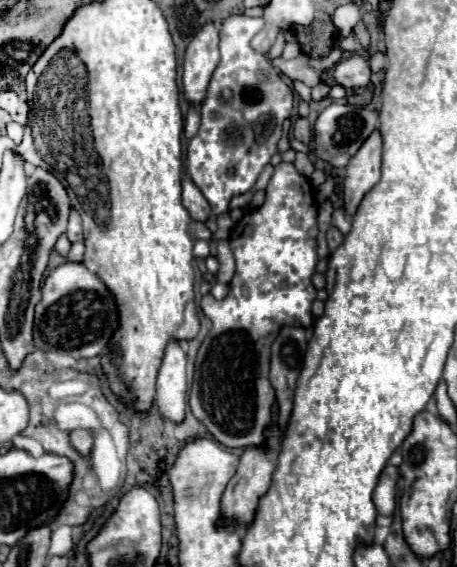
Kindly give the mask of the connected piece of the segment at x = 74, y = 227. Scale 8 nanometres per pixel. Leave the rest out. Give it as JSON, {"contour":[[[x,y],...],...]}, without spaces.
{"contour":[[[70,210],[70,218],[68,218],[68,230],[66,230],[70,242],[78,242],[82,240],[82,222],[80,222],[80,214],[76,214],[76,210]]]}

